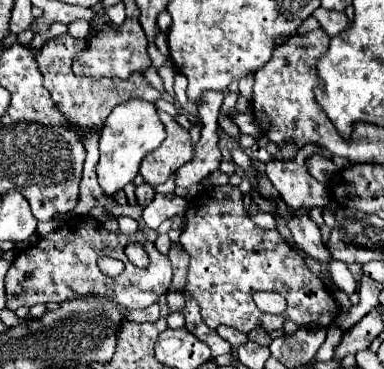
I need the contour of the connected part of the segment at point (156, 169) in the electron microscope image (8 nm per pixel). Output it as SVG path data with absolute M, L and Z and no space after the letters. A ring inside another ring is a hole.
M159 111L161 123L165 125L165 141L159 149L151 151L141 163L141 175L145 183L159 185L165 183L181 165L193 159L193 143L187 133L171 115Z

